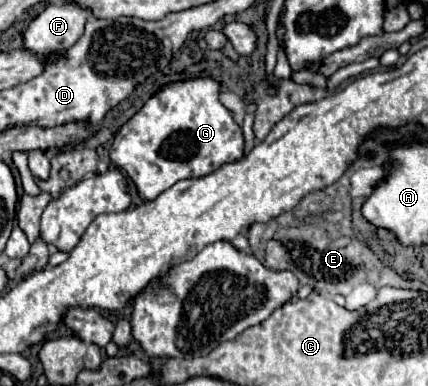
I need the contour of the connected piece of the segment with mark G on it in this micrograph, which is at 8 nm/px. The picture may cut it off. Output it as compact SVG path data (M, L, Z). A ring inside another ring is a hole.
M189 78L177 80L161 86L141 110L137 110L115 134L109 148L109 156L117 168L121 168L137 186L143 200L155 200L161 192L171 188L183 178L199 178L211 170L223 166L223 162L233 162L243 156L243 132L233 120L231 112L219 100L221 84L213 78Z

